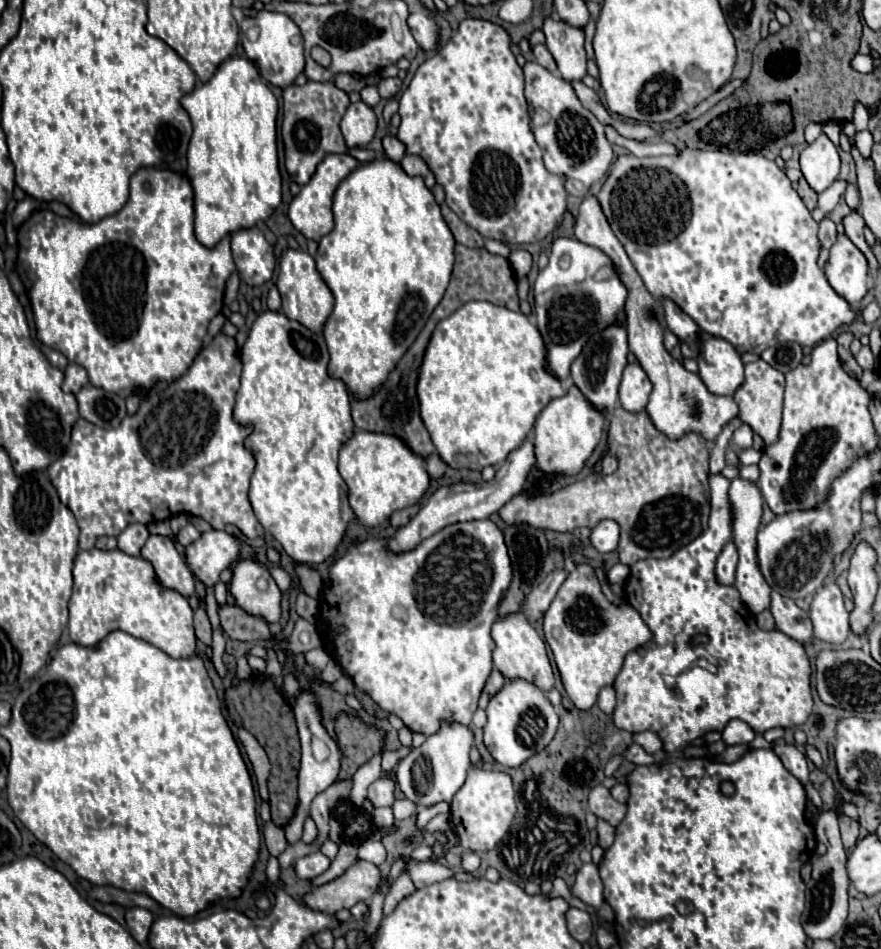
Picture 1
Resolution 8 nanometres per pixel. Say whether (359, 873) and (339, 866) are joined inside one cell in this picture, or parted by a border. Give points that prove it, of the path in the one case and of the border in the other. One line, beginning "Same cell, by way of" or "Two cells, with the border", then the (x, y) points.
Two cells, with the border (313, 887), (324, 886), (324, 884), (336, 880), (350, 866), (353, 866), (357, 859)

